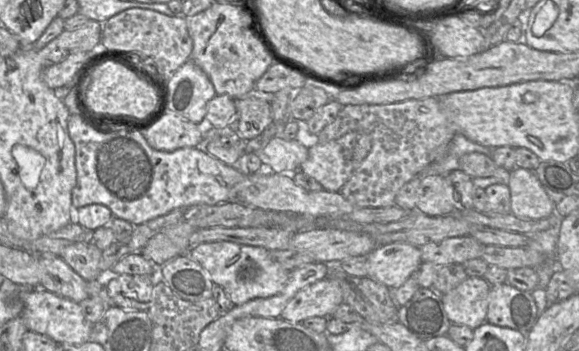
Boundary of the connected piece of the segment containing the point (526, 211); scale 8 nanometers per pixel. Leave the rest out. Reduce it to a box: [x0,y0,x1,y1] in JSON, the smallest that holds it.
[508,168,555,220]

